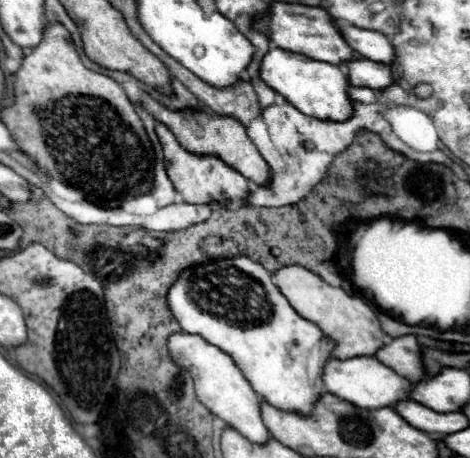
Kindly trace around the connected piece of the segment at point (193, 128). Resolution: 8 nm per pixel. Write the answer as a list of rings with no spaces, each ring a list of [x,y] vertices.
[[[147,94],[143,96],[143,108],[153,118],[163,122],[175,134],[177,142],[187,152],[193,152],[193,154],[199,154],[199,156],[217,156],[219,160],[223,160],[227,166],[235,168],[239,174],[243,174],[247,180],[255,182],[257,186],[267,184],[267,180],[269,180],[269,166],[263,160],[263,156],[259,154],[257,146],[247,136],[245,126],[241,122],[237,122],[235,118],[217,116],[217,114],[211,116],[211,114],[205,114],[203,110],[199,110],[199,112],[193,110],[193,114],[191,112],[171,112],[165,106],[161,106],[159,102],[155,102],[153,98],[149,98]]]

